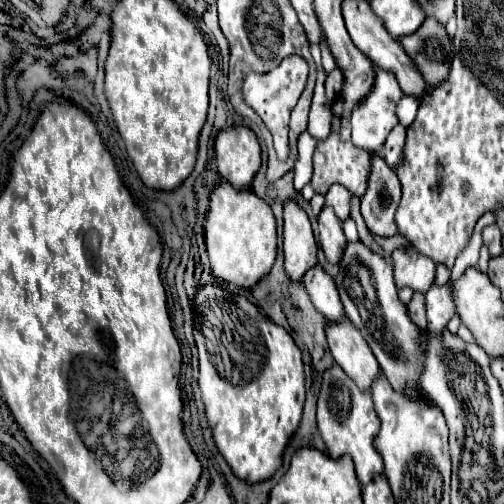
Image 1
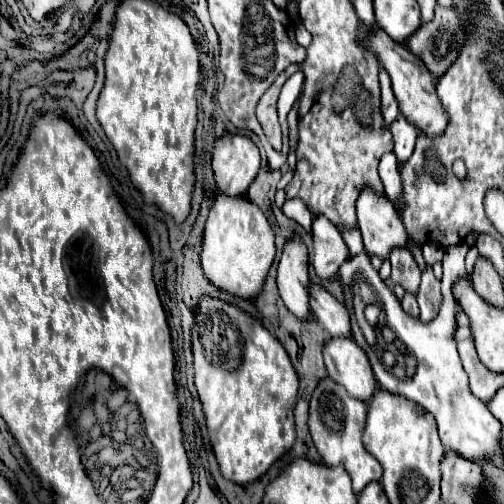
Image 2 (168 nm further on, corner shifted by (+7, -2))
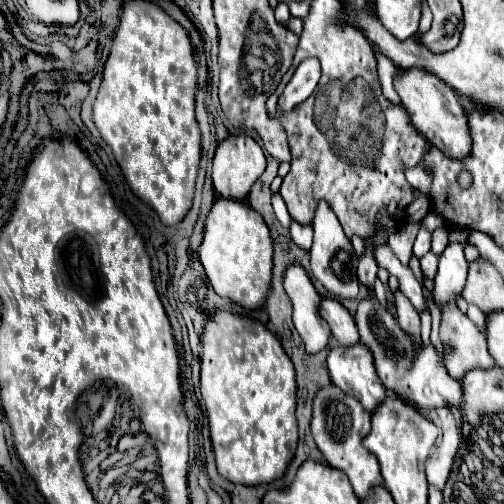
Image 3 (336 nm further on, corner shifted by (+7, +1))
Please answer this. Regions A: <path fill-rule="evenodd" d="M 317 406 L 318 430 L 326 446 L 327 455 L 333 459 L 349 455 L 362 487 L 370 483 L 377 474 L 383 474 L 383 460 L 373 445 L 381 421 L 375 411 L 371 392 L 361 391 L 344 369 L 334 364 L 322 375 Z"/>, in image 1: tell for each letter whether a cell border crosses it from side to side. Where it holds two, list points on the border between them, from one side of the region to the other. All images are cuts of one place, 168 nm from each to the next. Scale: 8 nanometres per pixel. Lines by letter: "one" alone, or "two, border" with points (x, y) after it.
A: one

